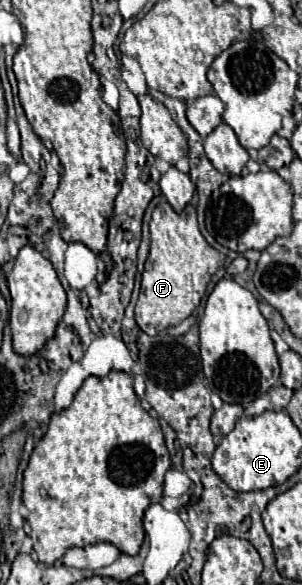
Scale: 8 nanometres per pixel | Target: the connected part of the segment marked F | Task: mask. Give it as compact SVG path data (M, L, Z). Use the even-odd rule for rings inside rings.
M160 201L158 207L152 213L152 221L150 221L150 255L142 273L142 285L140 285L140 297L136 303L136 323L142 331L146 331L148 335L156 335L162 329L168 329L172 325L178 325L180 321L184 321L186 317L190 317L196 307L200 305L206 287L212 279L212 275L224 267L226 257L216 251L214 247L210 247L206 243L206 239L202 237L200 229L198 229L198 220L196 209L192 205L188 205L182 213L176 213L168 201Z

